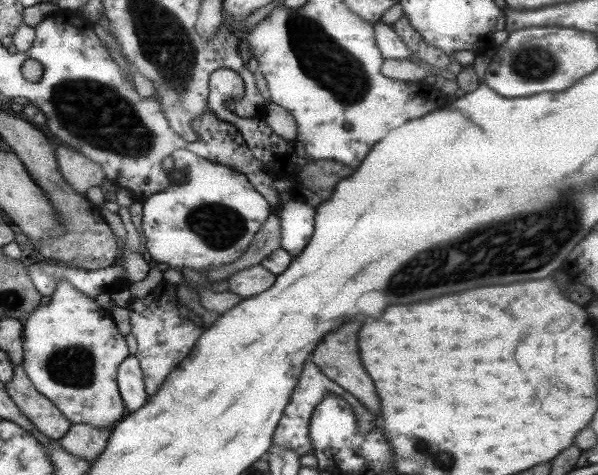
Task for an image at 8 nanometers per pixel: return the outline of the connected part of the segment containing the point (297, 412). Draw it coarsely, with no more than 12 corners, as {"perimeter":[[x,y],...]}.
{"perimeter":[[304,365],[276,428],[276,446],[314,455],[311,420],[326,394],[347,401],[360,432],[374,431],[368,412],[319,365]]}

